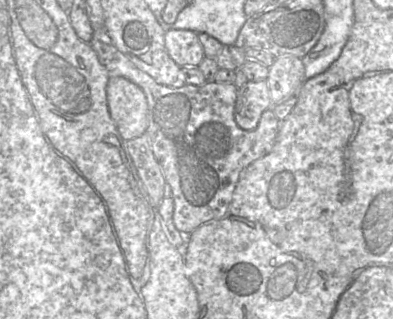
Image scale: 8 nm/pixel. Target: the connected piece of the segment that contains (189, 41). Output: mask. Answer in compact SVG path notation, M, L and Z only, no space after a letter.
M168 29L165 47L170 57L181 67L196 67L205 58L199 33L192 30Z

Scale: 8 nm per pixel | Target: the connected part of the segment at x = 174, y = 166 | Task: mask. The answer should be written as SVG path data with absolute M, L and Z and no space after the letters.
M105 28L94 31L90 41L99 61L110 75L132 81L145 93L148 105L148 127L151 148L163 171L173 201L173 224L182 235L190 235L203 224L225 216L233 199L242 172L254 161L270 153L279 131L281 120L272 109L261 115L256 128L244 130L235 121L234 111L238 87L234 83L206 82L201 85L170 87L156 82L149 74L137 68L132 61L112 43Z

